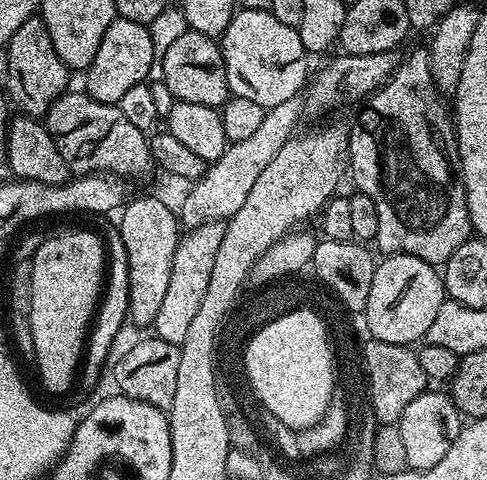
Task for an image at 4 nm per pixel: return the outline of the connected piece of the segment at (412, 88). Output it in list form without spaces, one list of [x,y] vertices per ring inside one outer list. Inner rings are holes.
[[[428,51],[413,52],[409,57],[402,59],[397,65],[397,69],[393,72],[393,77],[388,80],[378,92],[373,93],[364,101],[361,113],[357,116],[357,121],[349,124],[349,158],[347,161],[348,171],[353,172],[353,188],[358,192],[366,192],[371,198],[371,202],[375,202],[375,207],[379,209],[379,234],[375,241],[375,248],[378,253],[385,256],[394,256],[395,254],[411,254],[415,258],[423,258],[423,262],[434,266],[444,266],[451,258],[451,254],[455,254],[455,250],[459,250],[459,246],[463,246],[465,241],[470,239],[471,225],[469,223],[469,211],[467,210],[467,198],[465,197],[465,187],[461,181],[459,171],[459,161],[457,158],[457,133],[455,131],[454,121],[451,119],[451,112],[445,109],[442,93],[437,91],[433,75],[431,74],[431,66],[429,65]]]

